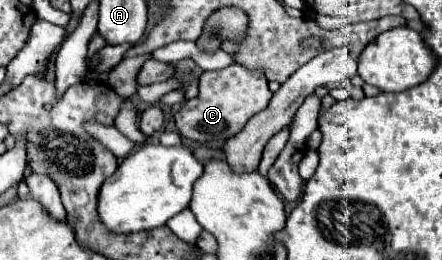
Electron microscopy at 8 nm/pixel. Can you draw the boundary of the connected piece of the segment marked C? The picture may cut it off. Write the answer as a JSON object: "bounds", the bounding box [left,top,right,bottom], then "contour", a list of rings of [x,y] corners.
{"bounds":[175,64,271,144],"contour":[[[231,64],[221,70],[203,72],[199,78],[199,96],[187,100],[179,112],[175,112],[175,122],[181,136],[203,142],[203,144],[223,144],[227,138],[235,136],[245,128],[245,124],[265,110],[271,102],[271,90],[267,88],[267,78],[263,70],[253,70],[243,64]]]}

